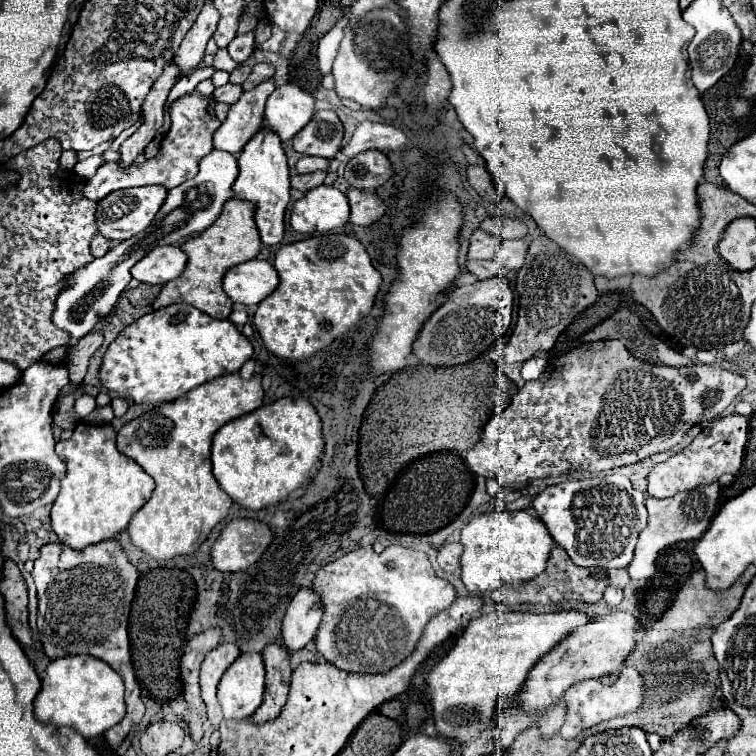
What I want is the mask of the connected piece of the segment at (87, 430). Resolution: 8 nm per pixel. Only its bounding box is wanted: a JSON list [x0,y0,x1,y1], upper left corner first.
[51,424,153,550]

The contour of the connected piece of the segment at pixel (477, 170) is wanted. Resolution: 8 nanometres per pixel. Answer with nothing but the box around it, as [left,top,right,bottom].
[467,166,493,196]

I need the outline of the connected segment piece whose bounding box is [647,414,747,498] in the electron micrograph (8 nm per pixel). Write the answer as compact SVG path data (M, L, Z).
M739 414L717 418L705 428L683 452L671 456L667 462L657 464L647 474L647 494L653 498L667 498L675 496L677 492L691 490L699 484L717 482L721 474L737 472L743 462L743 450L747 444L747 418Z

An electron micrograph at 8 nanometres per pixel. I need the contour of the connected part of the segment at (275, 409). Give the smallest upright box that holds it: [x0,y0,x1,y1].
[211,398,323,510]

